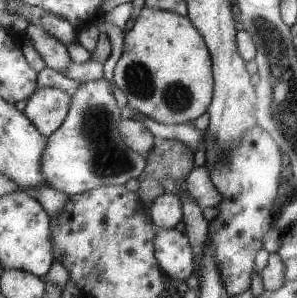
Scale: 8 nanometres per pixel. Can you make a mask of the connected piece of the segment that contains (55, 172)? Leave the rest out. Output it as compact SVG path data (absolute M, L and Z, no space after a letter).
M102 77L98 81L83 83L73 96L70 115L66 123L50 137L50 145L44 155L44 175L48 178L48 183L68 195L78 196L100 186L124 185L132 177L142 175L146 171L147 158L123 141L119 125L125 117L122 117L122 111L118 107L114 85L110 85L107 79Z

